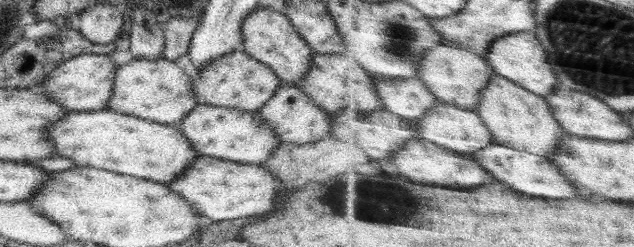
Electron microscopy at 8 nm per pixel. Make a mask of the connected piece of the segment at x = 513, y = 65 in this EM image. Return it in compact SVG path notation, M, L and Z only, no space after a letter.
M535 31L511 33L511 35L501 37L492 44L486 56L495 66L498 74L508 77L508 79L532 90L534 93L548 97L552 92L555 92L558 79L556 79L556 73L548 61L548 51L544 47L546 45L540 43Z

